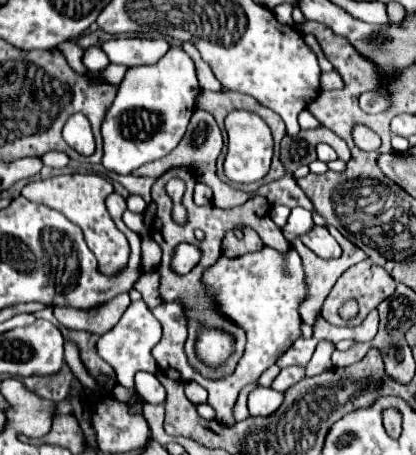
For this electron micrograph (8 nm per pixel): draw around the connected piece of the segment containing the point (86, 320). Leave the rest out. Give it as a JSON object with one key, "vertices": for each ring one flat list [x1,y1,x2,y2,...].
{"vertices":[[123,293,123,295,117,295,111,303,97,307,95,311,75,311,73,315,69,307,53,307,53,315,67,329,83,329,93,335,103,335,119,323,129,303,131,303,129,295]]}

